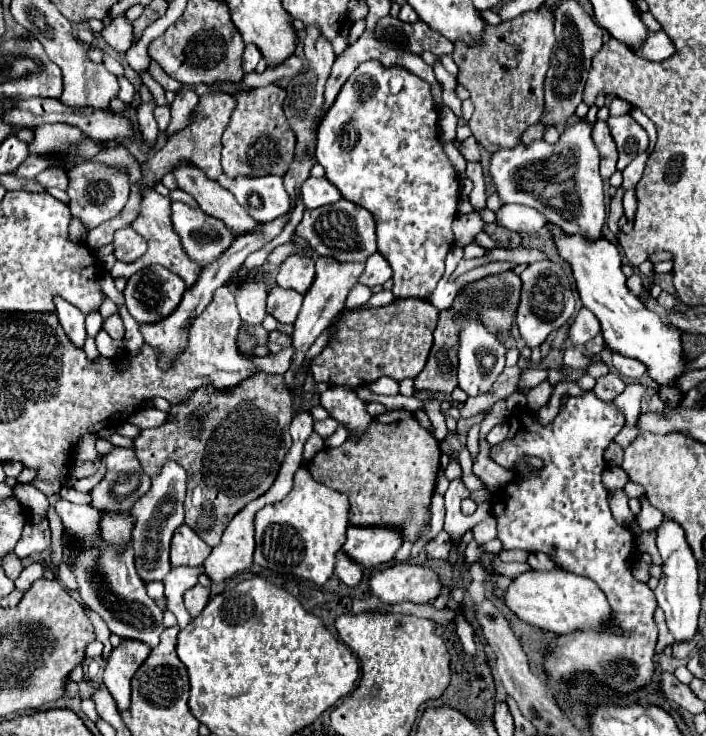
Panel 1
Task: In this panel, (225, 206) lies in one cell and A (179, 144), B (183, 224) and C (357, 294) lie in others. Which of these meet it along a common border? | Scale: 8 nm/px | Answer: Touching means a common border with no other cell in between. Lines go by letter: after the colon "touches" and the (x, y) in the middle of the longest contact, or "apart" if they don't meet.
A: touches (196, 167)
B: touches (217, 219)
C: apart

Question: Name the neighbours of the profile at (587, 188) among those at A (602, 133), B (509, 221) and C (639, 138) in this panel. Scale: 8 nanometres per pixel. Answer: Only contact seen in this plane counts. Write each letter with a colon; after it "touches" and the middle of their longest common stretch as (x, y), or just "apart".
A: touches (598, 152)
B: touches (528, 207)
C: apart

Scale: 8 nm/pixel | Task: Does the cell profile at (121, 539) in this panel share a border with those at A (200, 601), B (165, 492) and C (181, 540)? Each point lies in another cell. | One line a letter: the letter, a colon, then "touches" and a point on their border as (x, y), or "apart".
A: apart
B: touches (133, 526)
C: apart

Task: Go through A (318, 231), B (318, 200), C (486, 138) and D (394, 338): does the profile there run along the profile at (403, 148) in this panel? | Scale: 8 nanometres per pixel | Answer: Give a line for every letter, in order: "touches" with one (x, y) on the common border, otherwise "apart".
A: touches (371, 216)
B: touches (334, 185)
C: apart
D: touches (411, 297)

